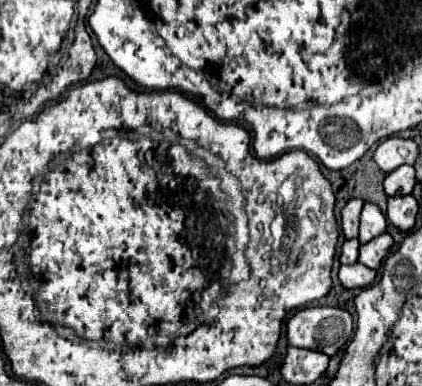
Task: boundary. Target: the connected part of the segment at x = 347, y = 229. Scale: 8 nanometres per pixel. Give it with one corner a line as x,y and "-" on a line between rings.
350,199
346,207
342,209
342,233
346,239
358,237
358,223
360,223
360,211
364,201
362,199

